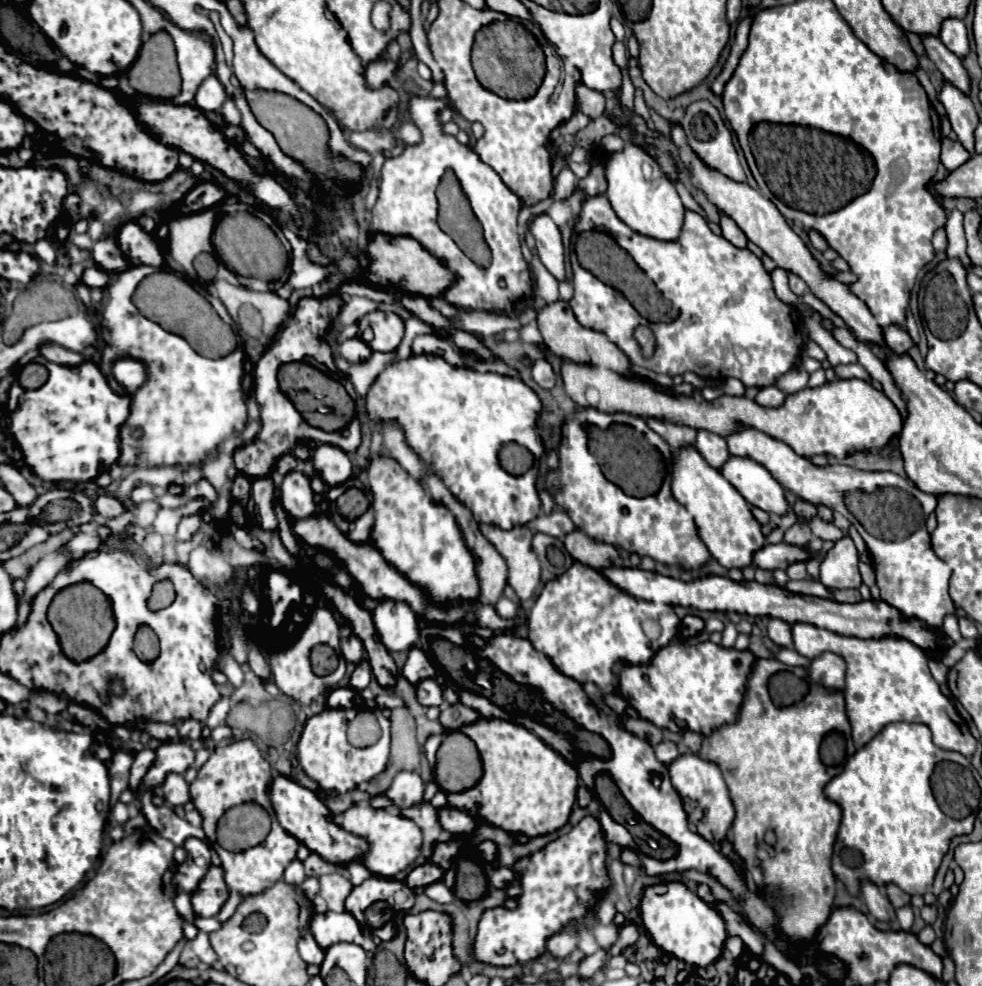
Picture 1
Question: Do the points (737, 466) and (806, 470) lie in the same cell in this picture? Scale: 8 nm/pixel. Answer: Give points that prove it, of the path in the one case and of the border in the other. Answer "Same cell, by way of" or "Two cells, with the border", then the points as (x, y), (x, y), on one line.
Two cells, with the border (731, 456), (748, 457), (748, 459), (760, 463), (787, 490)

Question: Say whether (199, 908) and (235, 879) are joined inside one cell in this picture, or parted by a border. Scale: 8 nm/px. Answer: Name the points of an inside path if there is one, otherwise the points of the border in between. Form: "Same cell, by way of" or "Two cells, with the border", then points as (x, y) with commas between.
Two cells, with the border (217, 917), (220, 909), (222, 909), (229, 897), (229, 891), (224, 879), (224, 870), (219, 864)

